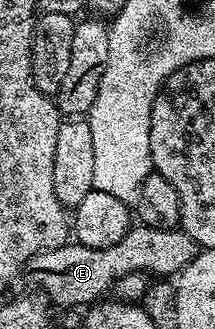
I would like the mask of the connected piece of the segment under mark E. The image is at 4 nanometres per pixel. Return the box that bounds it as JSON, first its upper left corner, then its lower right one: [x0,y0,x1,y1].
[27,223,199,307]

